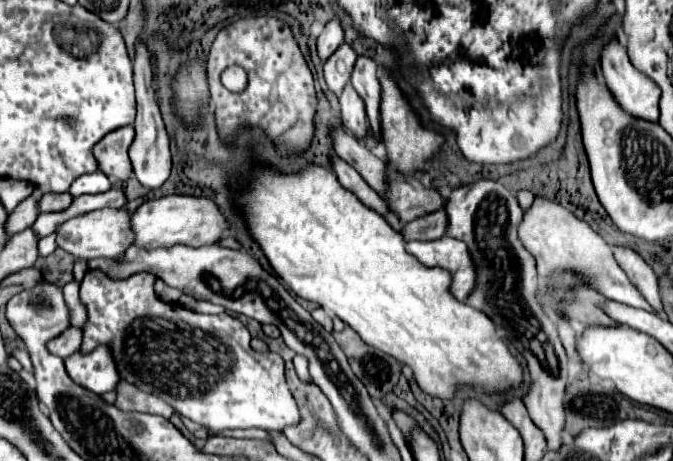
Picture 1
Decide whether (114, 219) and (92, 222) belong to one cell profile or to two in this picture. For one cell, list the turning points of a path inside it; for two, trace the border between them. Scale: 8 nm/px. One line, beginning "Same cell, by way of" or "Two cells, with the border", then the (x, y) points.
Same cell, by way of (103, 222)

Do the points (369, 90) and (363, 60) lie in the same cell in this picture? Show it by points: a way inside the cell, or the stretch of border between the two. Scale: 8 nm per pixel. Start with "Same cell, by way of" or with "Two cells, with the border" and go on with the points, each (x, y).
Same cell, by way of (368, 65)

